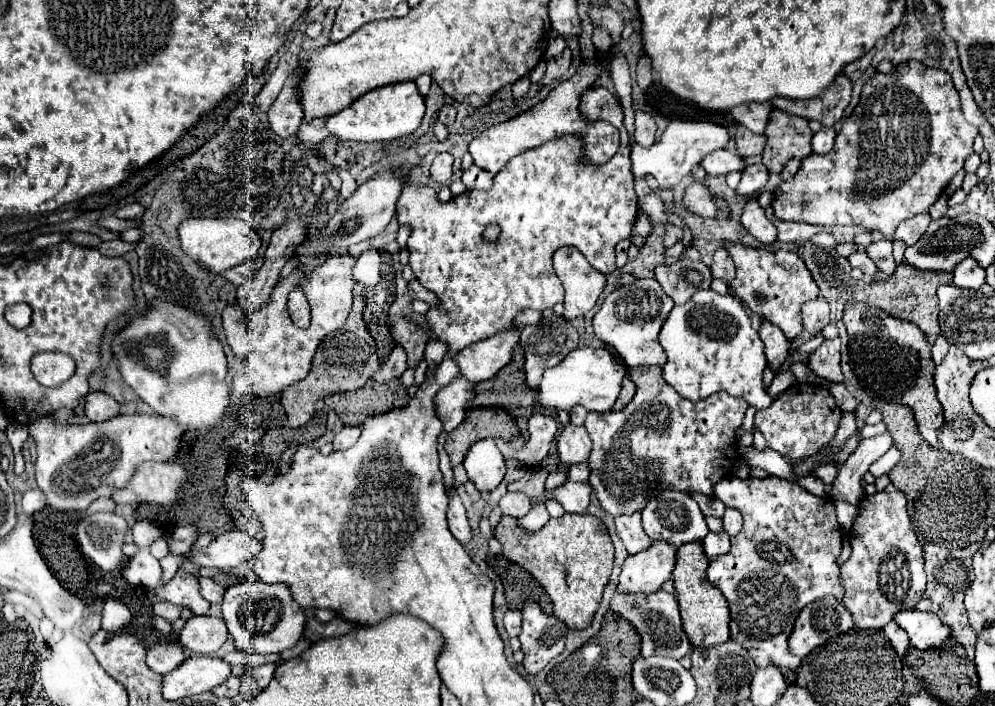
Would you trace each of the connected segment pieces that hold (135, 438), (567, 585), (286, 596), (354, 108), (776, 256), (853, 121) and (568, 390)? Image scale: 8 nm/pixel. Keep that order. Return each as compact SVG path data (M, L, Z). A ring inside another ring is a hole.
M121 414L101 424L55 424L51 418L39 418L29 426L29 436L37 444L35 478L37 486L45 494L45 502L53 510L61 512L85 512L97 498L111 496L115 490L127 486L127 480L135 476L135 468L147 460L167 462L179 448L181 432L171 418L149 414Z
M565 512L561 518L551 518L541 530L529 532L517 524L517 518L501 516L495 526L495 538L503 546L501 554L527 570L545 588L553 602L555 618L563 620L569 630L589 626L613 568L613 544L601 518Z
M241 582L227 588L223 596L223 620L227 624L229 634L235 638L235 646L245 652L255 654L271 654L271 652L283 652L287 648L293 648L297 640L305 632L305 612L303 608L293 600L291 590L287 584L263 584L263 582Z
M399 82L399 84L389 84L387 88L377 88L373 92L363 94L359 100L355 100L355 104L345 108L343 112L337 112L335 116L325 118L325 128L331 132L331 136L339 140L381 142L381 140L393 140L393 138L415 132L421 124L423 114L425 114L425 102L417 90L417 84Z
M725 242L725 248L729 250L729 254L735 262L735 268L737 268L737 276L729 284L731 290L739 298L743 298L755 314L759 314L759 316L767 318L769 322L773 322L775 326L779 326L789 340L799 336L803 332L801 306L807 300L815 300L819 296L819 288L817 288L815 280L811 280L811 272L807 272L803 260L795 252L753 248L753 246L745 246L741 242L737 242L737 244Z
M917 60L899 64L899 70L893 70L891 74L877 72L865 82L861 102L843 122L843 128L835 138L835 148L823 156L807 156L797 176L783 182L775 192L775 216L787 222L819 226L857 224L867 232L879 232L889 238L909 216L929 214L929 208L937 202L943 188L951 182L955 172L963 168L965 158L973 154L973 140L977 134L979 130L961 114L959 94L947 72L927 68Z
M575 348L561 364L545 368L543 380L537 390L537 400L547 410L571 412L575 406L583 406L589 412L609 412L619 396L621 380L625 376L625 364L613 350L607 348Z

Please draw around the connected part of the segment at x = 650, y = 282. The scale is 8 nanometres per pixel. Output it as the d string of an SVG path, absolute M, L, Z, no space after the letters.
M641 278L627 286L615 288L605 302L601 304L599 312L593 316L595 336L609 344L627 366L661 366L665 358L665 350L661 348L657 334L667 320L673 300L661 290L655 278Z

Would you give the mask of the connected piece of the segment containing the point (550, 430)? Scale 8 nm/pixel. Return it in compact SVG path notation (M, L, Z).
M533 414L529 418L529 440L523 448L513 450L505 440L497 440L499 450L505 458L517 458L527 466L539 466L539 462L549 454L551 444L557 436L557 420L545 414Z

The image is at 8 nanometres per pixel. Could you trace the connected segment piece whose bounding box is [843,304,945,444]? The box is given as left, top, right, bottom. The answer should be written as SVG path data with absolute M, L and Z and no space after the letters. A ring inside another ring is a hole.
M847 304L843 312L843 322L849 334L849 364L861 388L871 398L911 406L923 440L927 440L929 444L937 444L945 420L943 406L937 400L933 382L935 364L931 360L931 344L927 342L925 334L915 324L891 318L879 308L867 304Z

